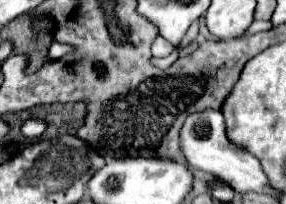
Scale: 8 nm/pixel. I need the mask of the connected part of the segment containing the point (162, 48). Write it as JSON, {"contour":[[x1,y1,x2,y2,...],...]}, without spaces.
{"contour":[[158,36,151,45,152,56,157,58,164,58,173,52,173,45,166,39]]}

